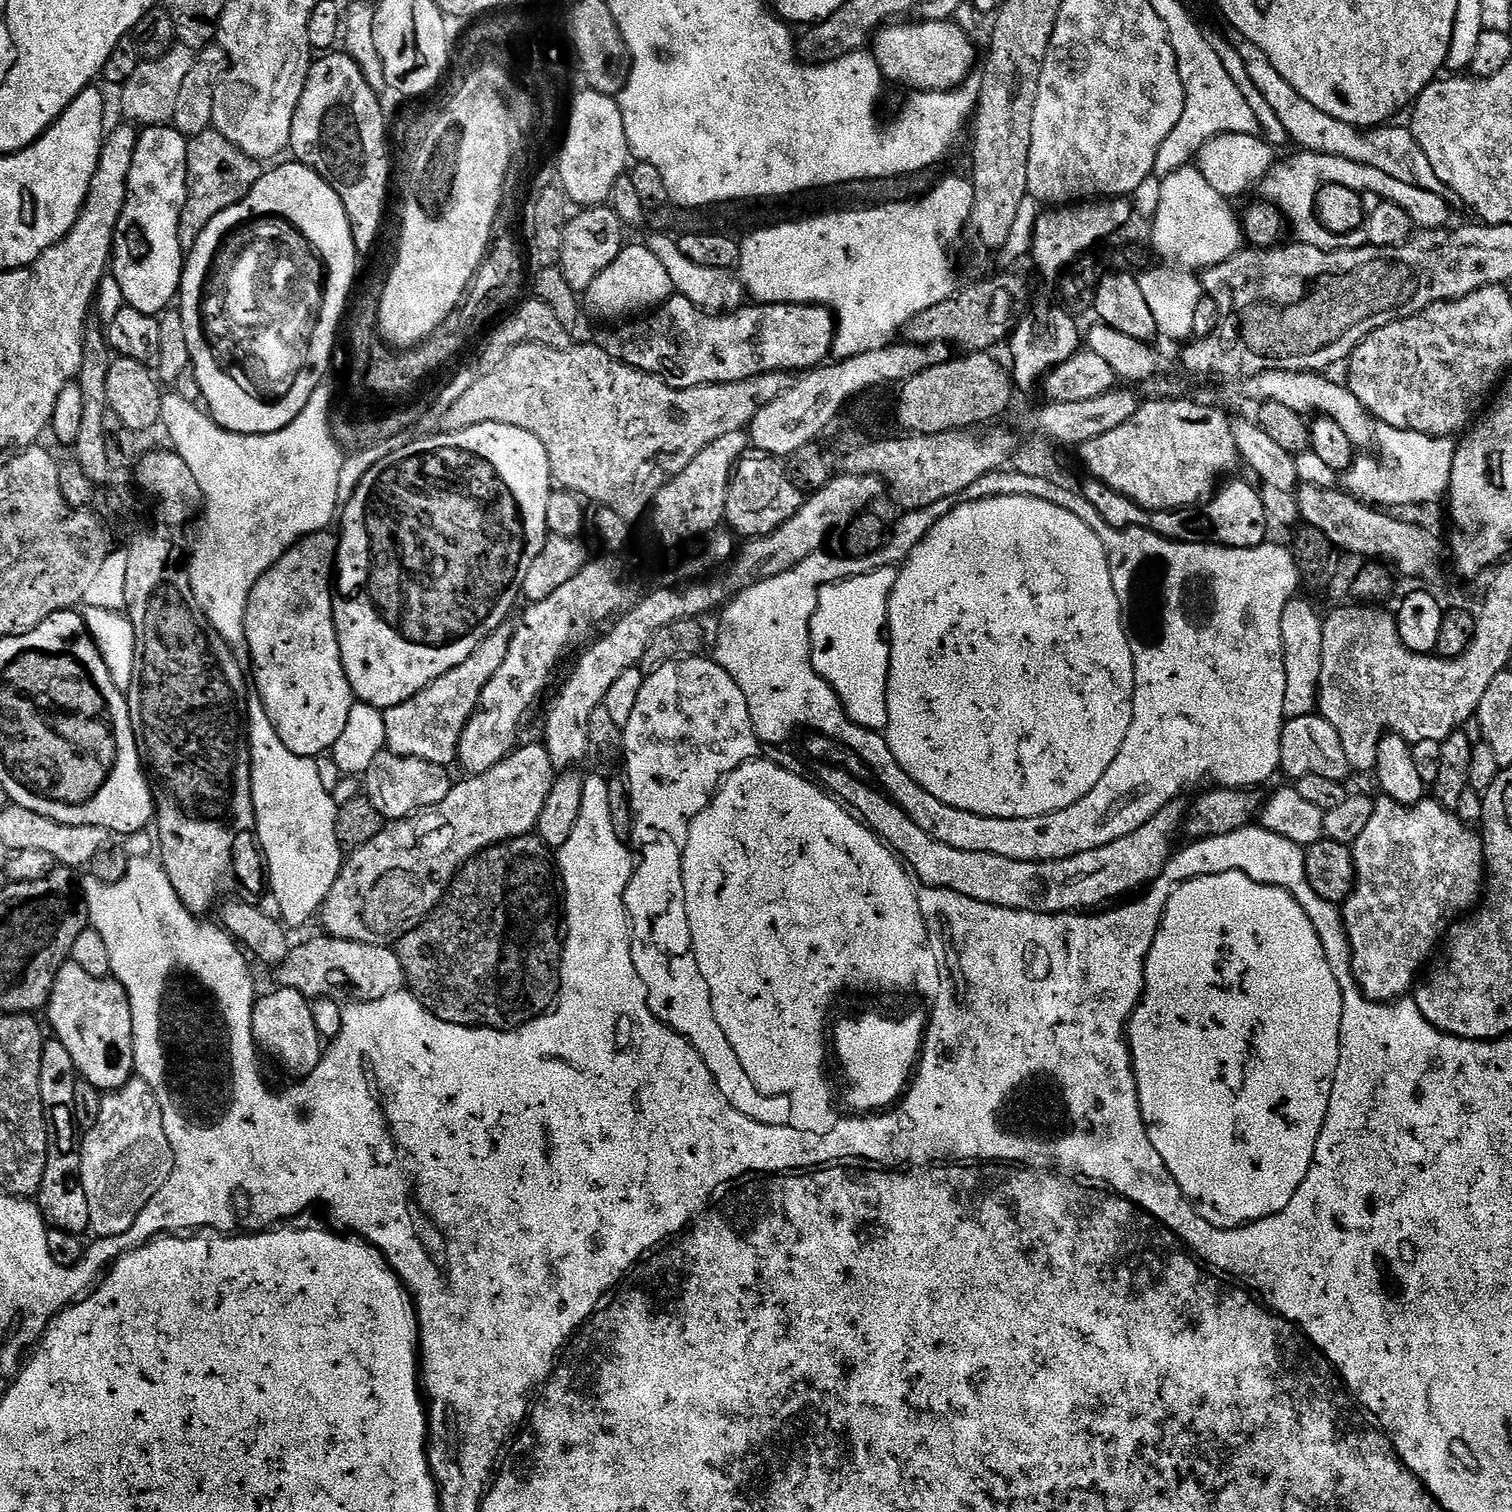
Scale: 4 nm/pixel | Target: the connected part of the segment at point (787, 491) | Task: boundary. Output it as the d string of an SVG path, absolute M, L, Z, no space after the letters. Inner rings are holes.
M755 455L741 459L740 463L733 468L732 481L728 483L724 518L727 527L740 538L770 534L787 520L794 518L802 503L801 489L797 488L791 479L784 478L780 484L780 475L785 475L786 472L785 461L779 456ZM756 476L764 476L760 484L756 484Z

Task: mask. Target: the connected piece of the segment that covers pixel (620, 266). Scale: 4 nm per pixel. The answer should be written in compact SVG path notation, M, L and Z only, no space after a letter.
M631 243L625 245L618 258L591 283L586 298L589 298L591 304L606 316L624 315L624 318L632 318L637 314L651 313L674 293L675 288L670 281L670 274L662 262L658 261L657 255L650 251L646 244Z

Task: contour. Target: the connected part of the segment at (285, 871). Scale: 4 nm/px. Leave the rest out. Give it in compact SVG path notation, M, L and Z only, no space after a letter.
M272 734L264 748L252 748L252 801L256 811L257 841L265 858L266 874L270 892L273 892L278 904L279 917L287 927L298 928L306 923L323 907L324 900L340 877L343 868L344 849L337 835L340 806L331 794L329 785L324 785L320 777L320 768L311 756L294 754Z

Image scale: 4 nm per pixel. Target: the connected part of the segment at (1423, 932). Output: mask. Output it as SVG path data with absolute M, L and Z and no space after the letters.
M1380 798L1380 800L1375 801L1370 814L1370 822L1366 822L1366 828L1362 830L1362 834L1358 834L1355 844L1351 845L1352 861L1356 867L1356 885L1354 885L1348 899L1342 905L1342 927L1348 936L1348 944L1352 948L1352 959L1350 961L1352 969L1350 969L1350 972L1368 1000L1391 1002L1407 997L1417 983L1418 978L1416 978L1416 975L1419 977L1425 965L1433 959L1434 953L1437 951L1445 933L1465 913L1477 907L1482 896L1482 889L1486 884L1484 842L1477 833L1475 836L1471 830L1473 829L1467 823L1461 821L1453 809L1445 808L1435 798L1425 798L1419 800L1416 804L1410 805L1399 804L1387 798Z

